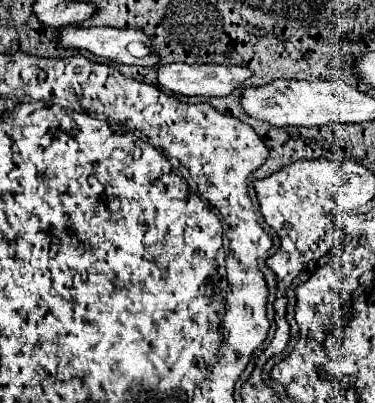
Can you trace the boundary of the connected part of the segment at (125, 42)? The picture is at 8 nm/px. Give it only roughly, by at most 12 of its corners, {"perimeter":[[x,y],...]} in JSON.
{"perimeter":[[74,28],[60,32],[64,48],[156,68],[148,36],[132,28]]}

